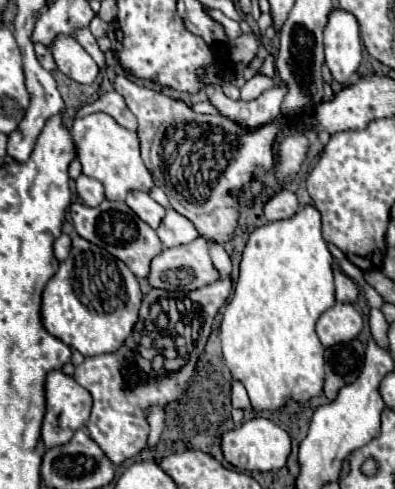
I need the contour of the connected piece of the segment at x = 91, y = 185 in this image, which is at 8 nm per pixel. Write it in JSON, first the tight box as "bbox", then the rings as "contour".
{"bbox":[76,175,104,207],"contour":[[[80,175],[76,179],[76,189],[78,189],[78,195],[82,197],[82,201],[90,207],[96,207],[104,201],[104,185],[100,185],[100,181],[96,181],[92,177]]]}

